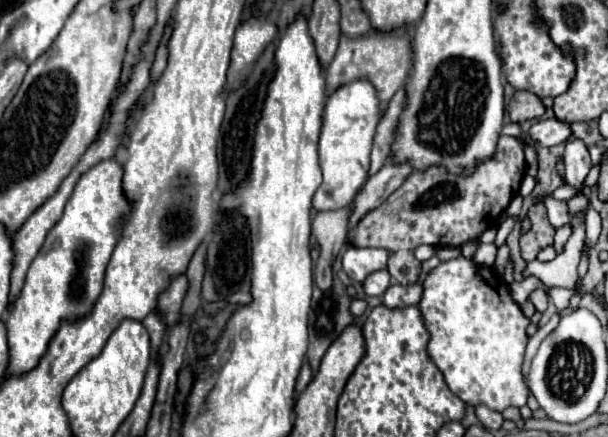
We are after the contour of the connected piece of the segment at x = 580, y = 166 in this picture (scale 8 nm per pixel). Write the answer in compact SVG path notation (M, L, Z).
M572 138L572 140L566 142L564 164L566 164L566 182L568 182L568 186L580 188L586 174L592 168L588 148L580 138Z

